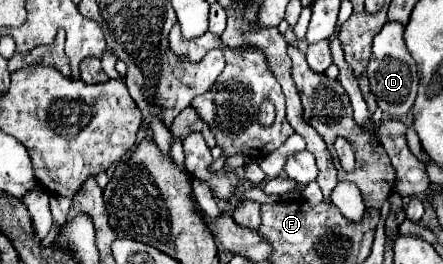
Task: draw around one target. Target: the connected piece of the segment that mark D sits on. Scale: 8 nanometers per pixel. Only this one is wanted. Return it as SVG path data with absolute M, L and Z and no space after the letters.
M387 22L381 32L373 38L373 58L367 64L367 78L371 94L377 100L377 106L383 110L383 114L391 120L399 120L407 116L413 108L415 96L417 96L417 64L413 56L409 54L405 40L403 40L403 26L399 22Z

